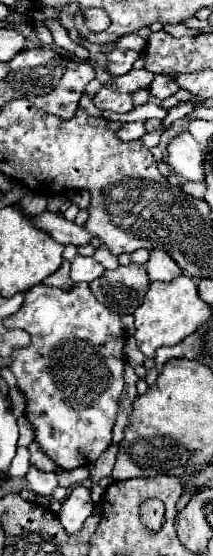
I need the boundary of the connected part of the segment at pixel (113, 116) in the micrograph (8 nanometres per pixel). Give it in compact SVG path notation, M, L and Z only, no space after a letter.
M153 102L146 103L140 107L133 108L130 112L120 114L110 110L103 110L102 116L110 121L119 121L122 123L133 121L146 121L147 119L157 118L164 119L167 115L167 110Z

